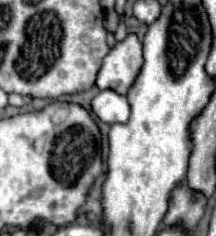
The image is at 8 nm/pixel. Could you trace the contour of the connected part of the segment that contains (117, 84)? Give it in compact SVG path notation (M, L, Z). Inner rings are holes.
M127 34L103 58L103 66L97 76L97 88L99 90L111 88L119 90L119 94L127 94L131 82L135 82L135 74L139 74L141 64L143 64L141 42L135 34Z

